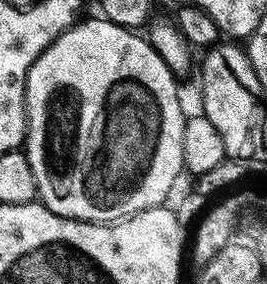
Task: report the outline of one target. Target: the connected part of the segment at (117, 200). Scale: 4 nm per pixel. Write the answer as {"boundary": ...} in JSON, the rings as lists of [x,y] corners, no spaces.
{"boundary":[[[104,18],[74,22],[66,32],[59,34],[43,54],[31,66],[25,83],[25,117],[27,130],[23,151],[27,162],[31,162],[31,171],[35,174],[35,186],[40,203],[55,214],[72,220],[89,220],[93,224],[108,224],[115,220],[126,220],[129,216],[139,214],[148,208],[159,208],[166,203],[169,191],[177,184],[177,179],[183,176],[183,130],[187,112],[181,109],[181,96],[177,93],[178,77],[159,58],[159,54],[149,45],[144,35],[138,34],[132,28],[124,28],[115,22]]]}

